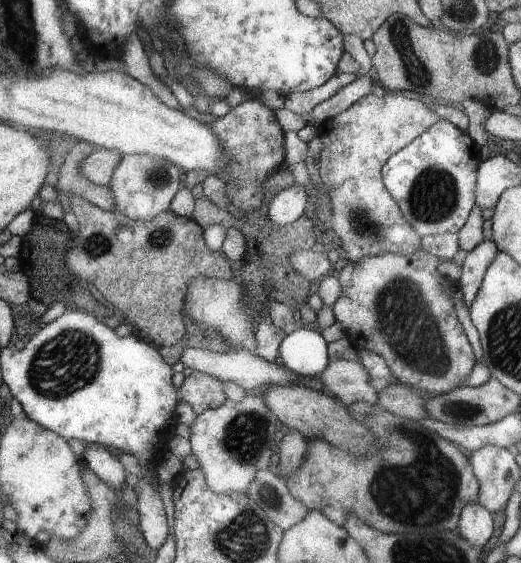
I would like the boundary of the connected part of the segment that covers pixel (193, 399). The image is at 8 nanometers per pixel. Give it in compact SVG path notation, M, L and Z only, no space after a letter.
M194 371L187 376L179 388L182 400L202 414L205 410L218 408L227 399L222 381L215 376Z

